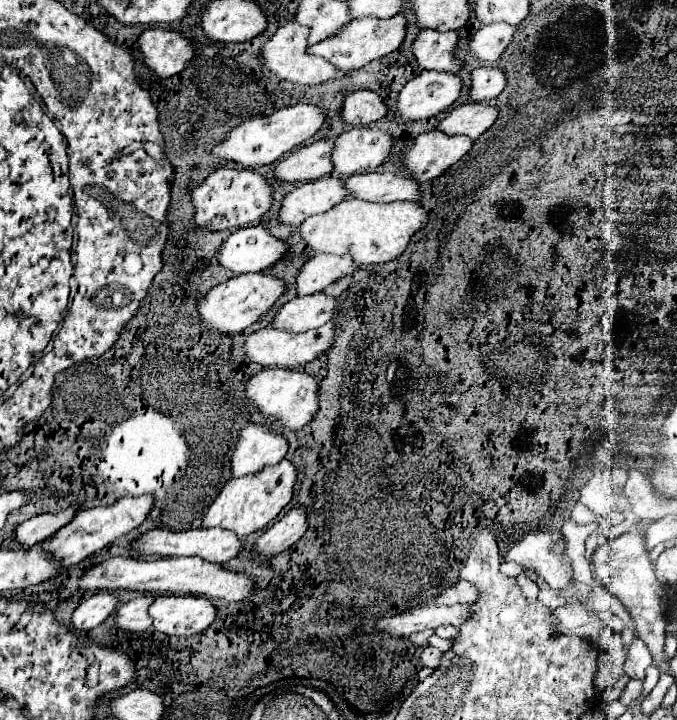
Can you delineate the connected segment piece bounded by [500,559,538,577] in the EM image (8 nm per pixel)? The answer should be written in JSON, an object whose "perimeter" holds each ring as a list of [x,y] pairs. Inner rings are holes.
{"perimeter":[[[504,559],[500,565],[500,571],[508,576],[515,577],[515,574],[518,576],[519,574],[528,570],[534,571],[538,574],[538,571],[536,571],[534,567],[528,567],[528,565],[520,565],[520,563],[516,563],[516,561],[506,561],[506,559]]]}

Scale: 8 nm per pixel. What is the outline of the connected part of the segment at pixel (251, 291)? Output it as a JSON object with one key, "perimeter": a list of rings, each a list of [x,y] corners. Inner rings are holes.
{"perimeter":[[[246,273],[228,279],[220,287],[214,287],[198,305],[198,311],[204,327],[220,333],[242,333],[254,323],[258,323],[284,293],[286,283],[282,279],[268,273]]]}

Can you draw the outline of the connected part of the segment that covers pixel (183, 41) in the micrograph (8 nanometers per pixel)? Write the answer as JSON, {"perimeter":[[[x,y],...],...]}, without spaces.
{"perimeter":[[[148,29],[140,35],[138,47],[144,55],[144,63],[158,77],[178,75],[194,57],[194,43],[178,31]]]}

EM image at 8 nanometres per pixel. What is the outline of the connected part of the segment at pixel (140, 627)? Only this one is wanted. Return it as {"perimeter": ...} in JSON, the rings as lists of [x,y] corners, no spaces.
{"perimeter":[[[142,595],[120,605],[116,611],[118,627],[126,631],[146,631],[148,627],[152,627],[148,607],[154,603],[154,599],[156,599],[154,595]]]}

